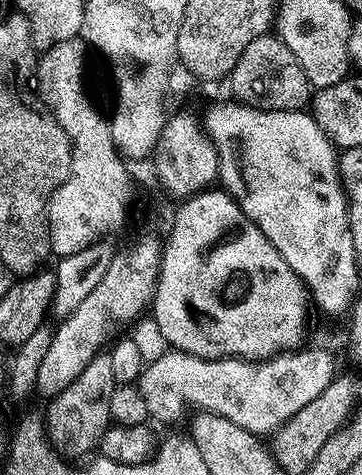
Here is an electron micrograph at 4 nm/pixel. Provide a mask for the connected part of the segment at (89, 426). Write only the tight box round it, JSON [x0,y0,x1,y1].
[43,354,117,458]

